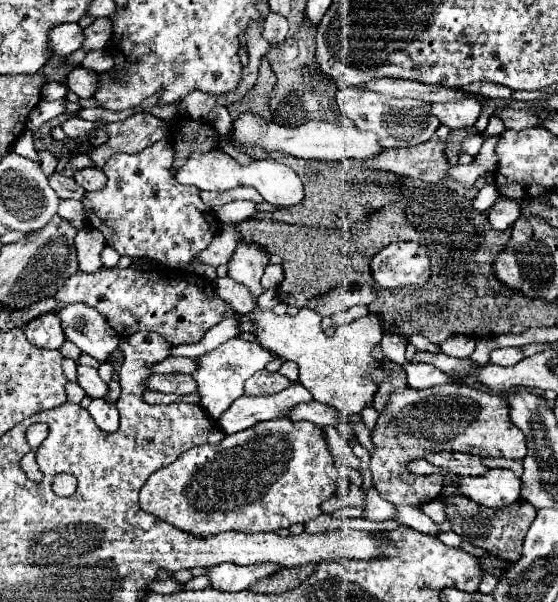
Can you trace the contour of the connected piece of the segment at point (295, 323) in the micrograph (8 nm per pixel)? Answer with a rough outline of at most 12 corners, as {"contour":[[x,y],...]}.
{"contour":[[255,306],[257,342],[297,362],[299,384],[345,416],[373,404],[367,314],[325,336],[321,316]]}

